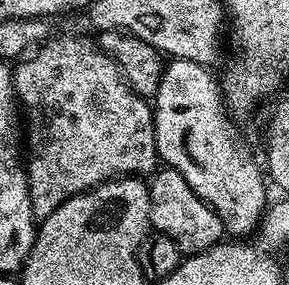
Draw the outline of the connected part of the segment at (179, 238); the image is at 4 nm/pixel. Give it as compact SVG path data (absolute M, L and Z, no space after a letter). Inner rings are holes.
M164 167L157 170L151 176L148 188L150 197L150 221L151 230L158 235L170 237L174 245L178 245L181 256L198 255L203 251L208 251L215 243L221 242L225 238L226 232L218 213L186 185L186 177L178 173L172 167Z

